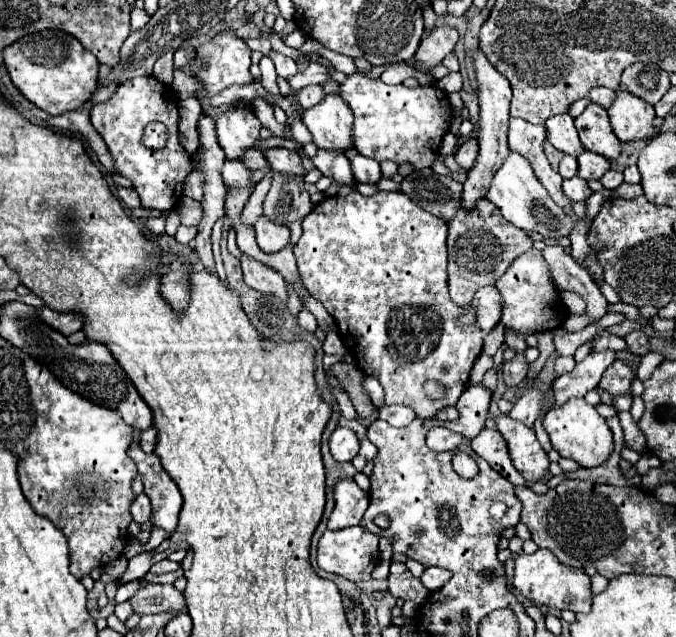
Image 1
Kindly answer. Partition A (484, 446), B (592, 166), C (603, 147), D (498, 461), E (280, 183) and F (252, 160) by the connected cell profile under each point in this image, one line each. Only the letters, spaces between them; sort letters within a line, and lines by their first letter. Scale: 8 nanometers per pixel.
A D
B
C
E
F

